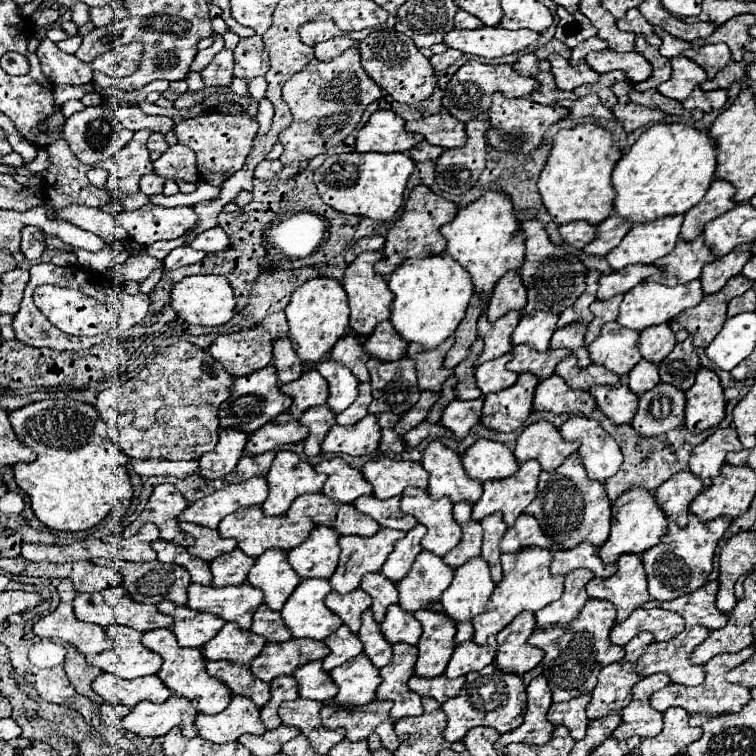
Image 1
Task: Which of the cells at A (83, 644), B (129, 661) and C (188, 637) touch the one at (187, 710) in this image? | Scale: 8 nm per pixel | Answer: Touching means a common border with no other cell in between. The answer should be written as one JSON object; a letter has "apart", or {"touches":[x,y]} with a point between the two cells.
{"A":"apart","B":"apart","C":"apart"}

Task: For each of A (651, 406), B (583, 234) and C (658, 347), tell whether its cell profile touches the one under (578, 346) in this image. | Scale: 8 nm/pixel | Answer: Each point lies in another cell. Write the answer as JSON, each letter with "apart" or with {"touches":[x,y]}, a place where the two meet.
{"A":"apart","B":"apart","C":"apart"}

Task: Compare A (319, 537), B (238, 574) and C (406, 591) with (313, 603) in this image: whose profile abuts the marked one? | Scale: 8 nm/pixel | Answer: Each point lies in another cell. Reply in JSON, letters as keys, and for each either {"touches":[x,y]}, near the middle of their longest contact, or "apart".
{"A":{"touches":[315,577]},"B":"apart","C":"apart"}

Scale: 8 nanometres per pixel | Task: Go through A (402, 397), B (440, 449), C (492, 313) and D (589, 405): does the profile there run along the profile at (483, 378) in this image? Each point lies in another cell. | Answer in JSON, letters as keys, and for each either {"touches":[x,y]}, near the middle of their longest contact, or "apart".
{"A":"apart","B":"apart","C":"apart","D":"apart"}

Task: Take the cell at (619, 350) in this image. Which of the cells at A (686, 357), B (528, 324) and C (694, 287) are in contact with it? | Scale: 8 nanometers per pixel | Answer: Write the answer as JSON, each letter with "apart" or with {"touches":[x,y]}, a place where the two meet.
{"A":"apart","B":"apart","C":{"touches":[626,326]}}

